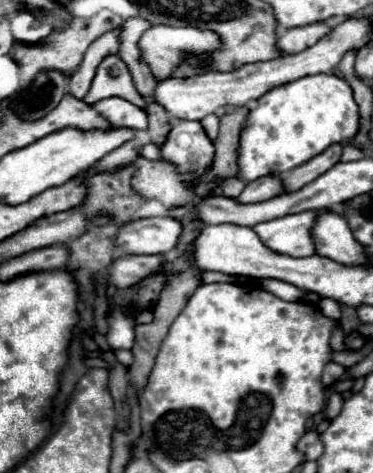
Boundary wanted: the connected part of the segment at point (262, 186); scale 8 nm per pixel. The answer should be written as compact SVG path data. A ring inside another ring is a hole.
M268 175L268 179L256 179L244 187L242 195L236 201L260 203L260 201L268 201L276 195L284 195L284 191L280 191L280 179L282 177L278 177L278 175Z

